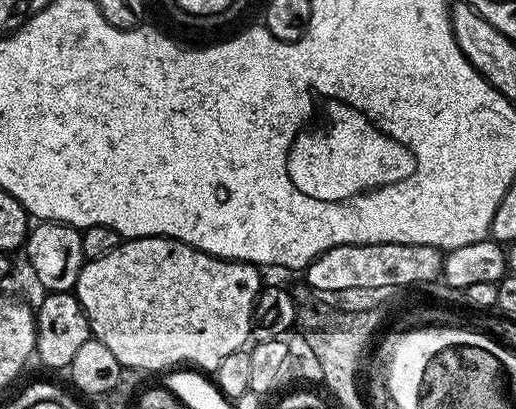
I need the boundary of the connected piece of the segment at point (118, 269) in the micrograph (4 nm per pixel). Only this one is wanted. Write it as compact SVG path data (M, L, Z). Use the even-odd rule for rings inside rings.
M139 236L136 240L125 239L116 248L102 254L101 257L89 259L78 274L78 282L74 291L76 297L82 302L84 313L88 315L92 336L103 342L125 369L145 368L148 372L160 372L163 368L172 370L177 366L195 366L200 370L214 370L218 366L218 362L222 362L222 358L241 351L249 343L252 335L252 311L262 287L260 272L261 269L255 264L246 264L242 260L221 260L218 256L211 256L209 252L191 248L189 244L184 244L180 240L171 240L168 236Z

